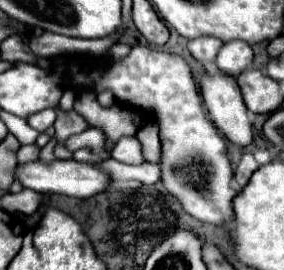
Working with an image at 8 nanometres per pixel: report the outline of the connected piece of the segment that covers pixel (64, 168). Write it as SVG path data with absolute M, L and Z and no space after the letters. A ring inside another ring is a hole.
M54 160L52 164L44 162L34 162L34 164L24 164L16 168L16 178L22 182L24 188L36 190L40 194L64 194L64 196L74 196L74 198L90 198L110 184L108 176L98 168L98 164L86 164L86 162L76 162L76 160Z

